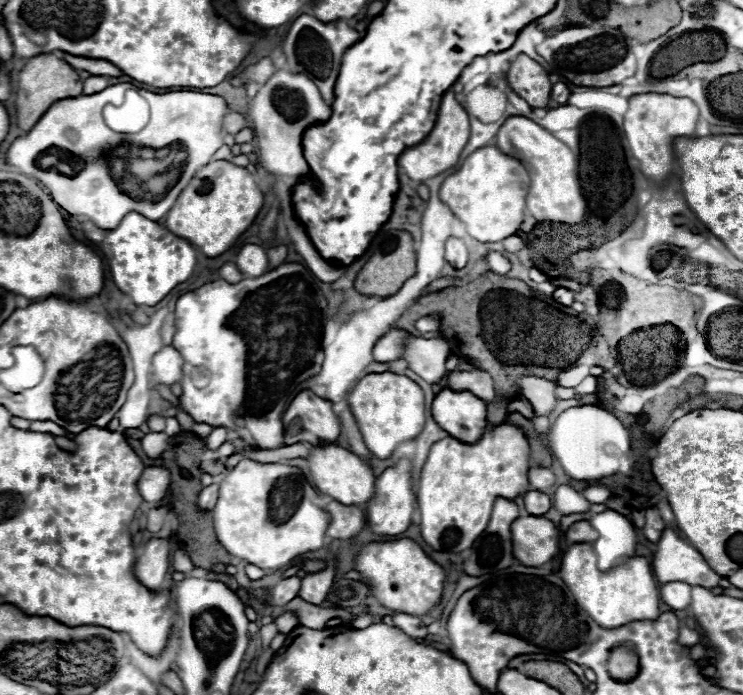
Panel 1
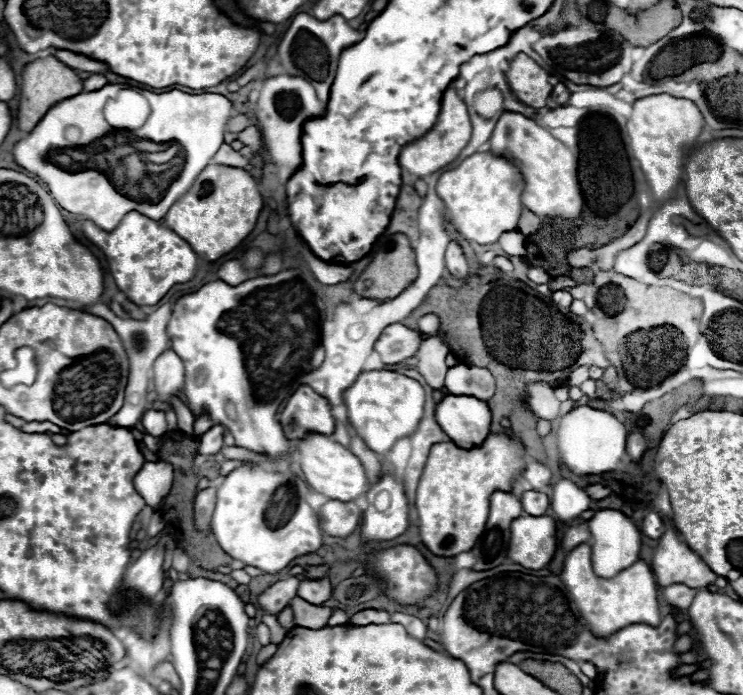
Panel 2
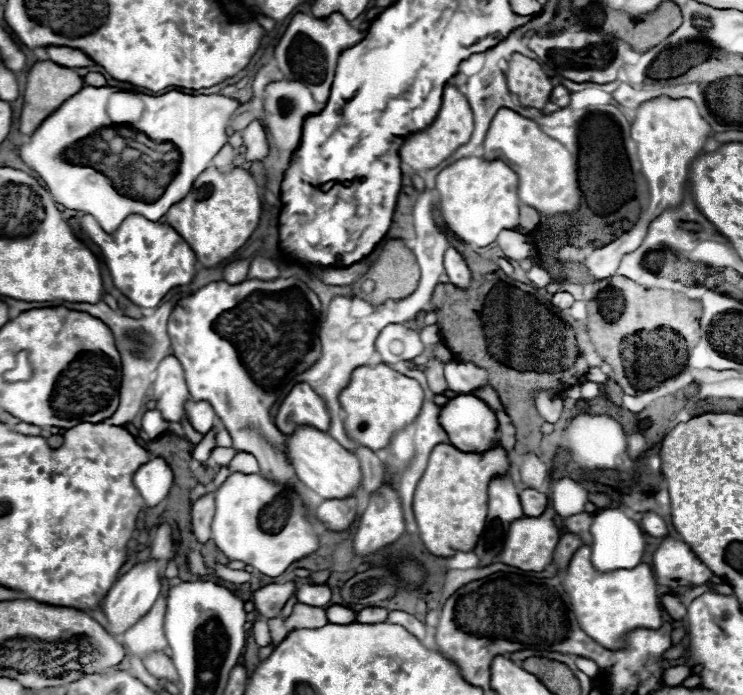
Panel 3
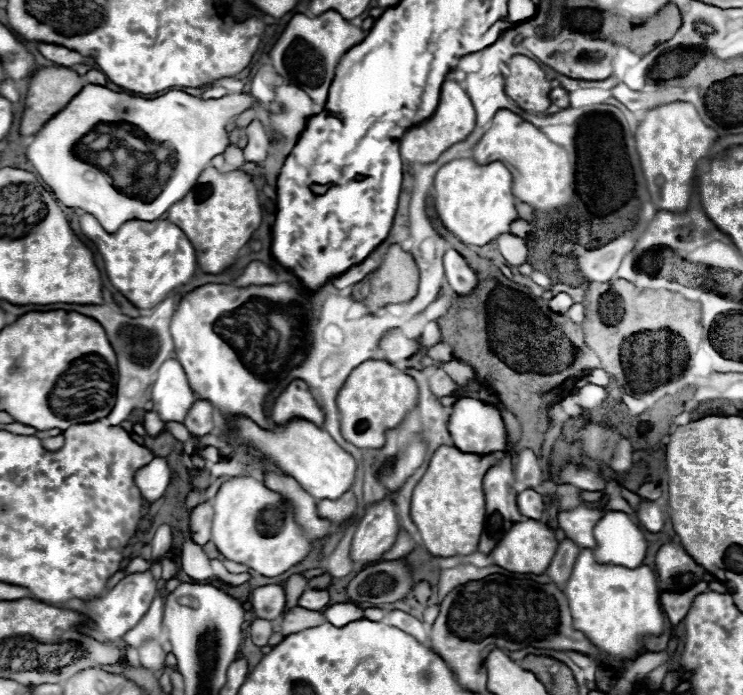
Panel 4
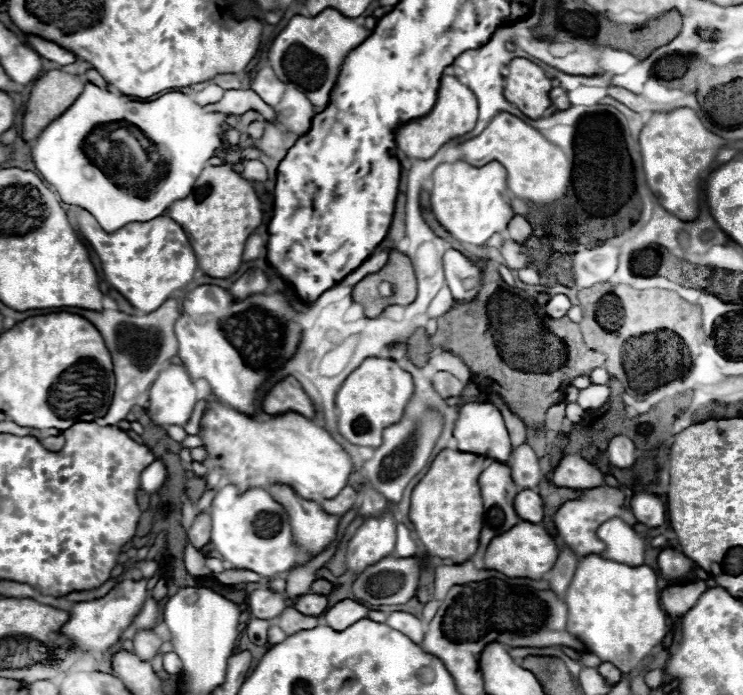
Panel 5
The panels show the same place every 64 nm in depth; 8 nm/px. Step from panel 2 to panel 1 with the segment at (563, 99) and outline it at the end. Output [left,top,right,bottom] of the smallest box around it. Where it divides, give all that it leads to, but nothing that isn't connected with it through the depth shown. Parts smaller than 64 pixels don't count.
[550,82,570,104]

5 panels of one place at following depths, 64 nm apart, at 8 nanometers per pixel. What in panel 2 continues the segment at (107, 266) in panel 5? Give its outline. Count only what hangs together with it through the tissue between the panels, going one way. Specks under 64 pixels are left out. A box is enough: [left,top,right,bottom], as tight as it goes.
[82,212,198,306]

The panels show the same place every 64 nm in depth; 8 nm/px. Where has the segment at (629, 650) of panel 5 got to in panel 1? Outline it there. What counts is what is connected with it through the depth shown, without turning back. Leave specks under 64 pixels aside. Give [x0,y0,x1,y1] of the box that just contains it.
[558,544,660,630]

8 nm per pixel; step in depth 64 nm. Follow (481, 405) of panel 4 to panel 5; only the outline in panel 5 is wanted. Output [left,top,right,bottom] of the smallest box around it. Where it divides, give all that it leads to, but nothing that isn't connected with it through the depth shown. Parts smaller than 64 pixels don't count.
[454,402,512,464]

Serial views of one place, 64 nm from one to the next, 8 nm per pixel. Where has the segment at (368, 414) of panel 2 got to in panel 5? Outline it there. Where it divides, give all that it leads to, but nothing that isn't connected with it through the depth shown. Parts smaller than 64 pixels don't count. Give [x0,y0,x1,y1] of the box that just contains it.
[336,358,414,446]

